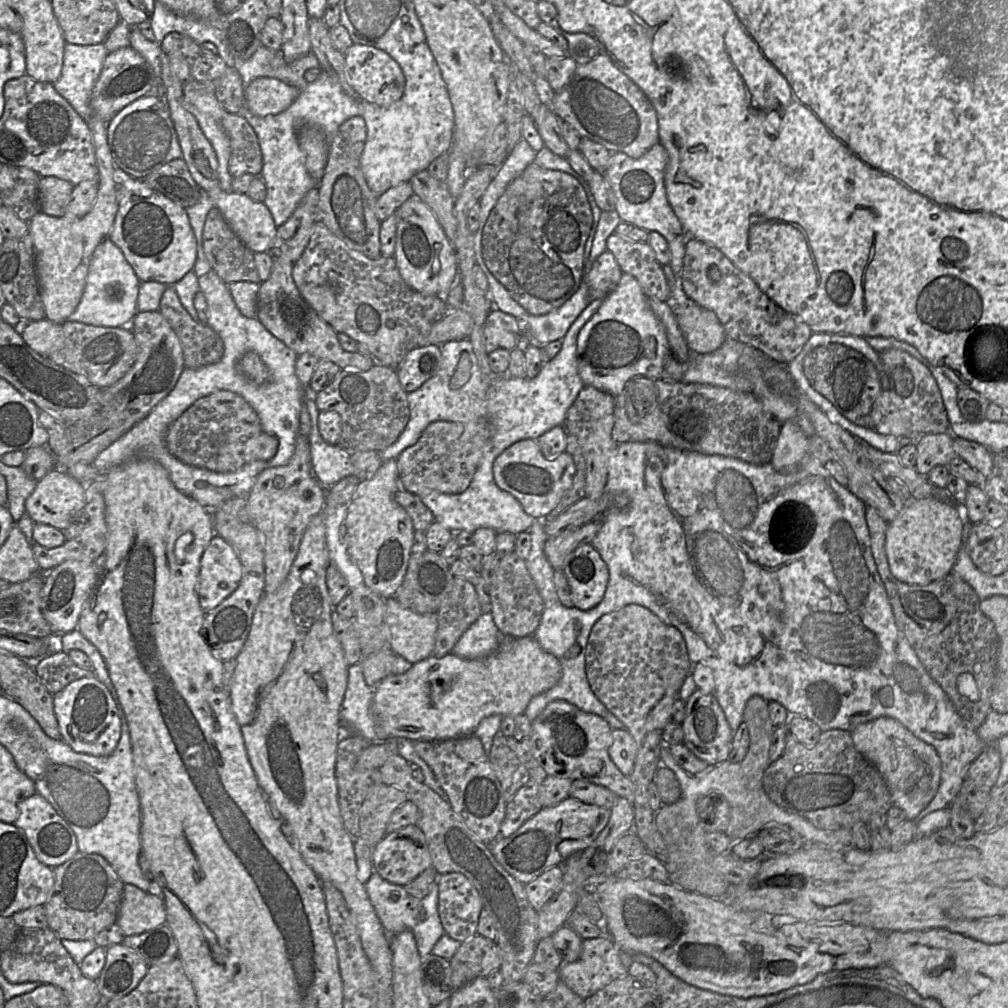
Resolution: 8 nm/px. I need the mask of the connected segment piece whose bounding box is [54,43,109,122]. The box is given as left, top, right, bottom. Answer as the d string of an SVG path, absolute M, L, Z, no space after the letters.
M103 43L65 44L62 72L54 87L86 122L93 117L90 98L108 53Z

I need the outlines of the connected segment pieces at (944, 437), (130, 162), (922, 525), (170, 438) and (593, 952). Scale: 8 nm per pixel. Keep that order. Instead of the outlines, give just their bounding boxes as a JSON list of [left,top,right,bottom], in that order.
[[914,433,956,476],[107,95,182,180],[885,497,965,585],[165,390,279,473],[559,935,628,999]]

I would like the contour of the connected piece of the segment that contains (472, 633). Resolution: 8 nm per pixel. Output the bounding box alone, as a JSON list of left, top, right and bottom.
[451,613,501,659]

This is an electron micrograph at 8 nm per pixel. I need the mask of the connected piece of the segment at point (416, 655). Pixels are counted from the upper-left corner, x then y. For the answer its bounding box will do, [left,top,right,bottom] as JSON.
[385,597,438,664]

